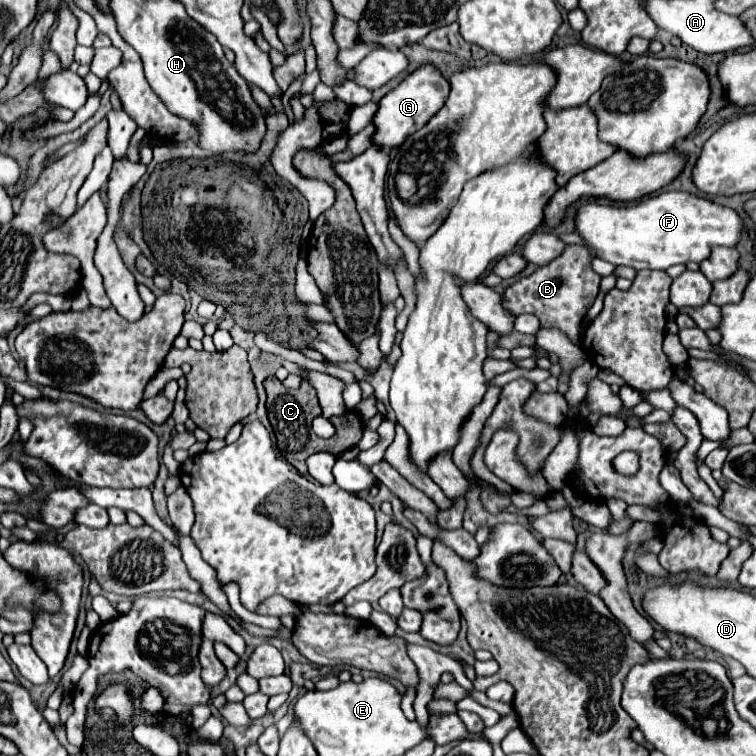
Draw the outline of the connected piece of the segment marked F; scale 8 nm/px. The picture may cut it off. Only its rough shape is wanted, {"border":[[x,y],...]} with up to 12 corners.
{"border":[[686,191],[586,203],[576,231],[614,265],[704,261],[734,247],[730,207]]}

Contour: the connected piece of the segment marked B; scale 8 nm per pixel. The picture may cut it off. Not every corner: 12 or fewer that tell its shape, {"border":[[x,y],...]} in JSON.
{"border":[[584,245],[506,287],[504,309],[580,343],[602,279]]}

